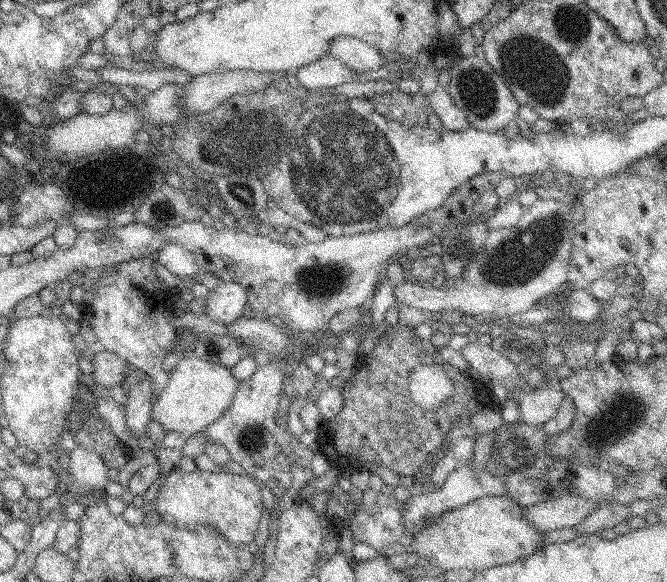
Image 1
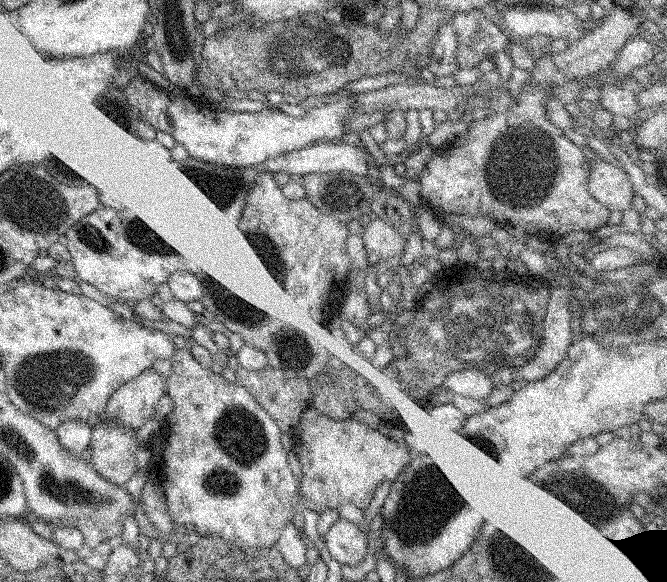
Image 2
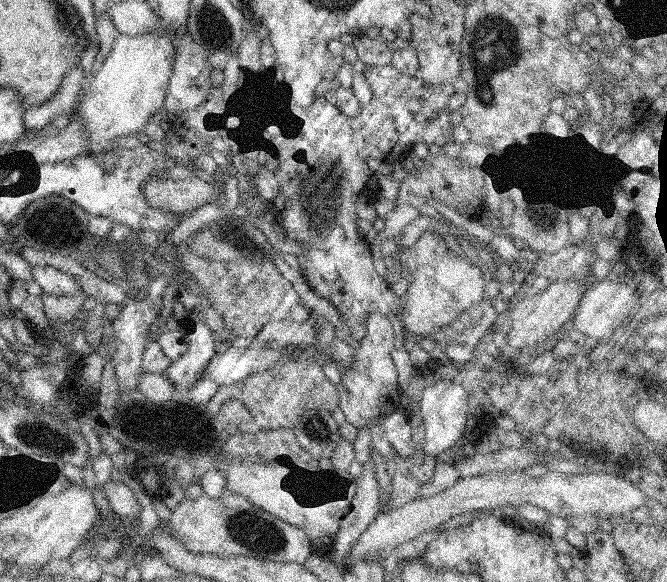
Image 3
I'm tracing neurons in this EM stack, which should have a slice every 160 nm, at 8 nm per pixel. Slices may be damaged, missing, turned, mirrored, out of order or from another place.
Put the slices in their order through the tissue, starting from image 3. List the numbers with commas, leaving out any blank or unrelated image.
3, 2, 1

